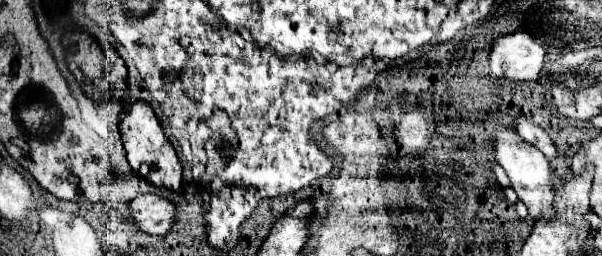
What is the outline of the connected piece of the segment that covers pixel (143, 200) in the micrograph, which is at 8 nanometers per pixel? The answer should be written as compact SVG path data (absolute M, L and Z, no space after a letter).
M140 194L130 202L130 208L134 224L146 234L166 236L176 224L178 206L168 198L156 194Z

